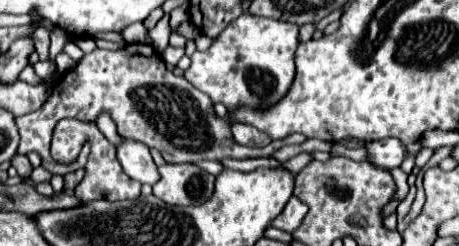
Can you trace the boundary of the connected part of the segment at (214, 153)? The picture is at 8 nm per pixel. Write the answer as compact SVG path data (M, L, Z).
M129 44L123 50L111 52L111 50L95 50L91 54L85 54L83 60L63 74L51 88L49 100L35 112L29 112L25 116L17 116L17 128L19 128L19 154L27 154L31 150L39 152L43 158L43 168L47 168L51 174L67 174L84 168L89 158L89 146L85 146L77 160L73 164L57 164L51 158L51 136L53 128L63 118L77 118L85 122L97 122L97 116L101 112L107 112L113 122L117 124L117 132L123 138L131 138L137 142L147 144L149 148L157 148L165 162L169 164L183 164L183 162L201 162L201 160L223 160L223 158L257 158L257 156L271 156L275 150L279 150L285 144L303 144L307 138L303 134L291 134L283 140L273 140L271 144L263 148L247 148L235 142L231 128L223 118L217 118L213 112L213 102L203 92L197 92L193 84L189 84L183 76L175 76L165 68L163 58L149 46L149 44Z

